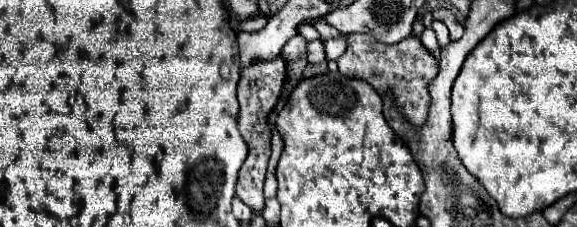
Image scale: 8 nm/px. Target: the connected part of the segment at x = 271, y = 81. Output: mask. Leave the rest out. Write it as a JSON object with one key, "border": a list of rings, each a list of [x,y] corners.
{"border":[[[278,55],[272,61],[252,61],[250,67],[244,67],[240,73],[238,81],[238,101],[240,101],[240,115],[238,115],[238,129],[248,143],[248,157],[244,165],[240,167],[238,173],[238,183],[236,183],[236,195],[252,209],[260,211],[264,207],[264,195],[262,195],[262,185],[264,185],[264,175],[266,175],[266,165],[270,159],[270,129],[268,129],[268,115],[276,107],[278,99],[282,97],[284,83],[288,79],[288,65],[282,55]]]}

